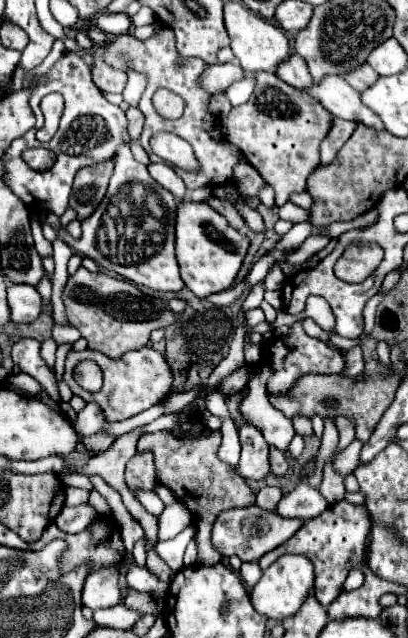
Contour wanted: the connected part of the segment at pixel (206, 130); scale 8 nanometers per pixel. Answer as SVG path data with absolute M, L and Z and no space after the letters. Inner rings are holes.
M164 27L160 29L158 33L154 33L148 41L138 41L134 35L130 33L124 33L124 35L118 35L114 37L114 41L110 45L104 45L104 61L112 67L112 69L120 69L120 71L126 71L128 67L138 71L138 73L146 73L148 75L148 87L140 99L140 111L144 113L146 117L146 123L144 123L144 131L142 131L142 147L146 149L146 153L150 155L150 159L154 163L160 163L160 157L154 155L150 151L150 137L158 131L170 131L178 137L182 137L184 141L188 141L194 149L194 155L200 163L200 169L198 173L188 173L188 171L182 171L182 169L176 169L176 173L186 181L186 187L192 191L192 189L198 189L198 187L216 187L216 185L224 185L232 179L232 173L234 173L234 165L240 163L240 159L236 157L236 153L226 145L226 141L222 139L222 131L220 131L220 119L214 117L214 113L210 113L208 109L208 101L210 101L210 93L202 87L200 83L200 77L204 73L204 69L208 67L204 61L200 59L188 59L184 63L184 67L178 65L178 53L176 53L176 42L174 31L170 27ZM122 57L128 57L128 63L124 63ZM160 87L166 87L174 93L178 93L184 103L186 103L186 109L184 109L184 115L176 121L170 121L170 119L164 119L156 113L154 105L152 105L152 95L156 89Z

